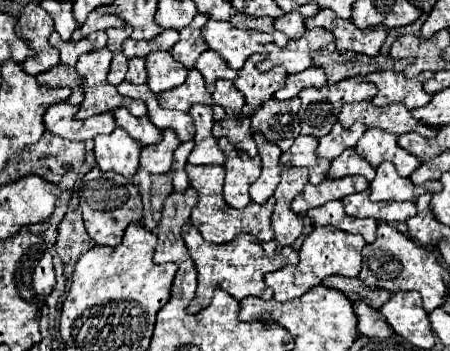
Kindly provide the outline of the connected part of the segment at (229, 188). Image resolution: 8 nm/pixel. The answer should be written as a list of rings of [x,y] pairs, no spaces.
[[[218,139],[218,147],[226,153],[226,179],[224,179],[224,201],[234,209],[244,209],[250,203],[248,187],[260,175],[260,161],[246,157],[246,153],[234,149],[228,139]]]

